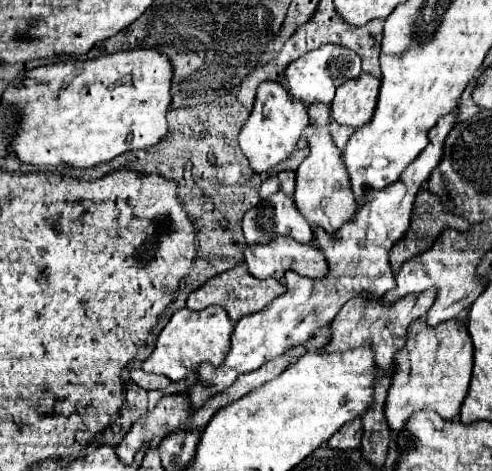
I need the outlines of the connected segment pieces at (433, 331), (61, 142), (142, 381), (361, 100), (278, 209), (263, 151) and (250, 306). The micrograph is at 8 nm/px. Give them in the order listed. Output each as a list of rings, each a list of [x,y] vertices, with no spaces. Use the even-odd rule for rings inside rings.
[[[421,318],[409,326],[407,342],[395,356],[393,384],[385,402],[385,418],[395,442],[415,412],[433,410],[443,420],[455,420],[459,416],[459,408],[467,396],[471,380],[471,358],[473,344],[465,328],[465,320],[449,320],[437,328],[425,328],[425,318]]]
[[[135,48],[105,54],[89,60],[65,60],[33,68],[25,74],[23,84],[11,84],[3,94],[3,104],[21,110],[21,124],[13,138],[13,150],[19,160],[35,166],[73,166],[93,168],[133,148],[151,148],[169,134],[167,112],[171,110],[173,66],[167,54],[153,48]]]
[[[135,368],[135,370],[129,372],[129,380],[135,382],[137,386],[145,388],[145,390],[155,390],[155,388],[165,390],[171,384],[171,380],[167,376],[161,376],[161,374],[145,374],[139,368]]]
[[[361,72],[361,76],[345,82],[337,88],[337,94],[331,104],[331,116],[339,124],[347,124],[359,128],[373,118],[377,98],[379,98],[381,80],[369,72]]]
[[[275,192],[261,200],[245,214],[243,234],[249,246],[267,244],[277,236],[289,236],[301,244],[309,244],[313,238],[313,230],[305,224],[305,220],[301,220],[297,208],[293,208],[293,198],[283,192]]]
[[[263,82],[257,88],[255,108],[239,132],[239,146],[247,156],[251,170],[257,174],[267,174],[279,162],[287,160],[289,154],[297,148],[297,142],[307,126],[309,126],[309,116],[305,104],[289,100],[289,94],[285,92],[283,84]]]
[[[243,262],[243,264],[237,264],[235,268],[231,268],[231,270],[223,272],[223,274],[217,274],[213,278],[209,278],[199,290],[191,292],[189,298],[187,298],[187,306],[191,310],[203,310],[203,308],[209,308],[209,306],[221,306],[221,308],[227,310],[231,322],[237,322],[243,316],[249,316],[249,314],[255,314],[255,312],[263,310],[267,304],[271,304],[283,292],[285,292],[283,282],[257,280],[257,278],[253,278],[249,274],[249,270],[245,268],[245,262]]]

